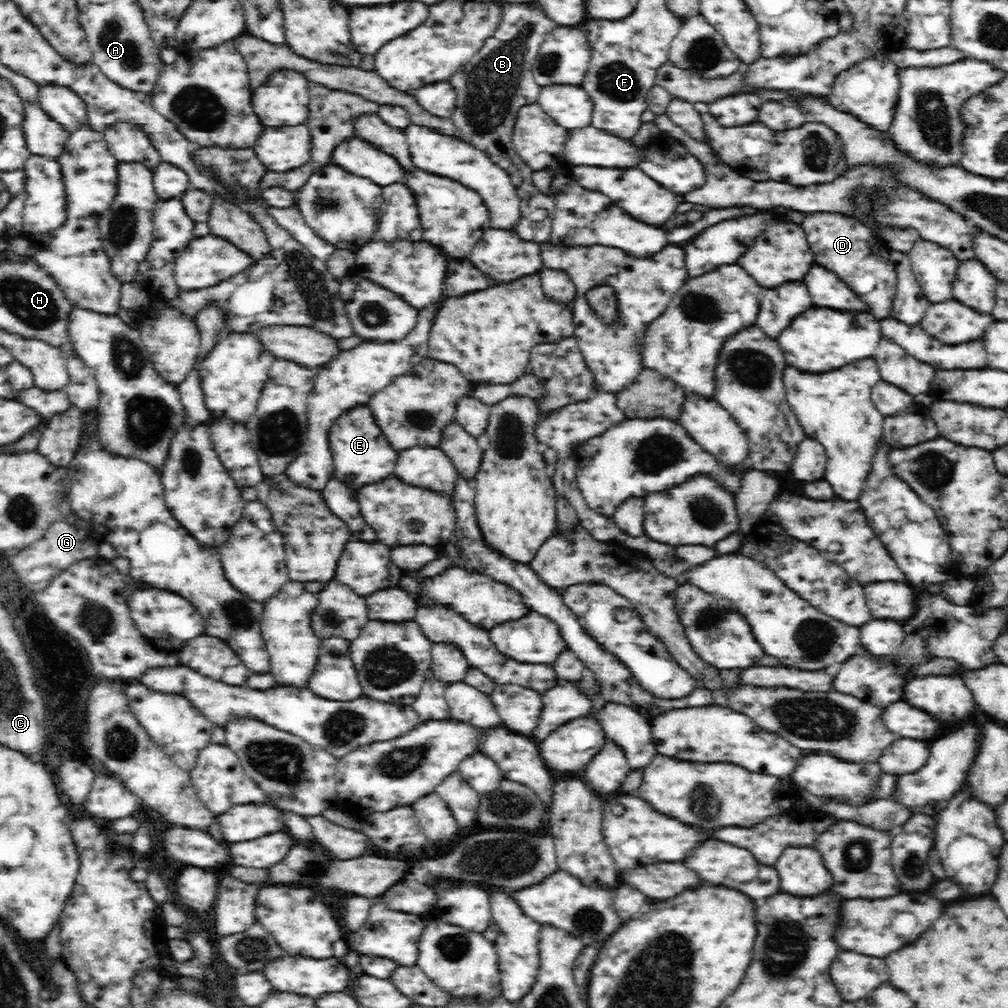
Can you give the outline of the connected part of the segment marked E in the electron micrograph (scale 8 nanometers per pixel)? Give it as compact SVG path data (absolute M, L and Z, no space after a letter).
M361 405L360 410L350 410L350 414L342 414L336 422L338 426L330 428L330 450L334 454L334 466L338 480L352 488L362 488L372 482L380 482L394 472L394 464L398 460L398 451L386 442L387 438L376 424L371 410Z

